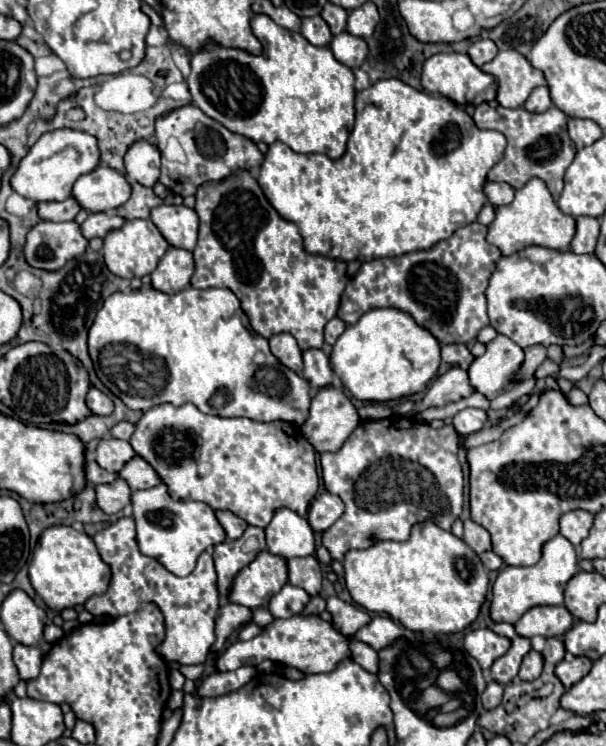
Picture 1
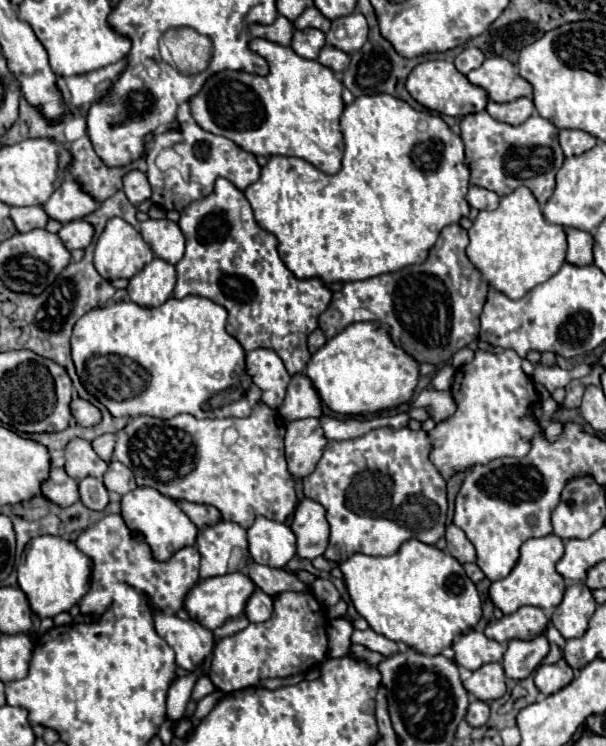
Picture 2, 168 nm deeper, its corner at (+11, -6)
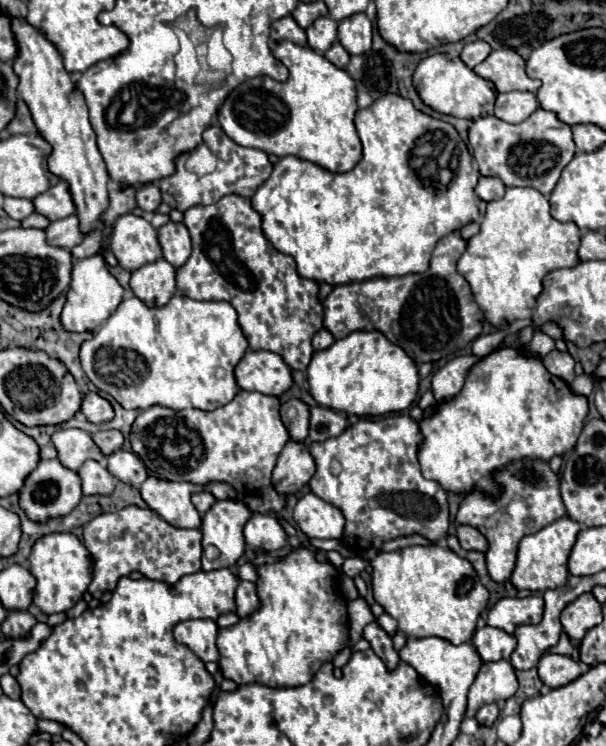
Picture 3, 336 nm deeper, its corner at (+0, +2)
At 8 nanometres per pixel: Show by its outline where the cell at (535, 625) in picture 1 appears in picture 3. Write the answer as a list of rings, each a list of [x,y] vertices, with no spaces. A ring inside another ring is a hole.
[[[542,596],[524,598],[500,598],[488,612],[488,626],[500,628],[508,634],[520,624],[538,624],[542,620],[544,600]]]

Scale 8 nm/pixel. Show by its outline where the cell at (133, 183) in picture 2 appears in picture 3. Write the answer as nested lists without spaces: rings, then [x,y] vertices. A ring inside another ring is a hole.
[[[144,184],[144,188],[138,188],[136,190],[136,202],[138,202],[138,208],[148,212],[148,214],[154,214],[162,202],[162,196],[160,196],[160,188],[158,184]]]

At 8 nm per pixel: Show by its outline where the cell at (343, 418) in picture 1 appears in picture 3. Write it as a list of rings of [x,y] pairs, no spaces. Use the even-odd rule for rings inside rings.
[[[286,444],[272,470],[272,484],[278,494],[292,496],[314,476],[316,464],[306,450],[306,444]]]

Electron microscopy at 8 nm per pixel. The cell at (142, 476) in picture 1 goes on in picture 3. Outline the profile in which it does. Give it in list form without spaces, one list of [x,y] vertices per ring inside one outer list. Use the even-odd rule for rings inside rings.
[[[122,448],[108,456],[108,472],[132,486],[140,486],[148,478],[144,462],[134,452]]]

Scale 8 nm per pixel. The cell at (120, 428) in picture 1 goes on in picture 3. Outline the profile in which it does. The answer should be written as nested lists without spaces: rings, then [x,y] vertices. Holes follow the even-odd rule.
[[[116,430],[96,432],[96,434],[92,434],[92,440],[96,442],[96,446],[100,448],[100,452],[102,452],[104,456],[112,454],[114,450],[122,448],[122,444],[124,444],[124,436],[122,436],[122,432],[116,432]]]

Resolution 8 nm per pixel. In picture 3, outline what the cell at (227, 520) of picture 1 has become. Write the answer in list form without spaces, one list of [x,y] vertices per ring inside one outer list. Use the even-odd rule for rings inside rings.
[[[198,492],[198,494],[192,494],[192,504],[194,504],[194,508],[196,508],[200,514],[204,514],[214,502],[216,502],[216,498],[214,498],[210,492]]]

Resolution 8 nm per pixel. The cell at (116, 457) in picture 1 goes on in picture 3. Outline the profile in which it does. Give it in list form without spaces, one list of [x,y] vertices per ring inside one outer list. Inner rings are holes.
[[[78,428],[56,430],[52,444],[58,452],[58,460],[70,470],[78,470],[84,460],[102,460],[102,452],[96,448],[92,436]]]

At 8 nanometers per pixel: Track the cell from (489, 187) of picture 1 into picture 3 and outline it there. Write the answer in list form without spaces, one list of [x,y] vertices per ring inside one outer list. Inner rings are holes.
[[[480,176],[478,180],[478,186],[476,186],[476,194],[486,200],[486,202],[492,202],[492,200],[498,200],[502,198],[506,192],[506,186],[500,178],[484,178]]]

